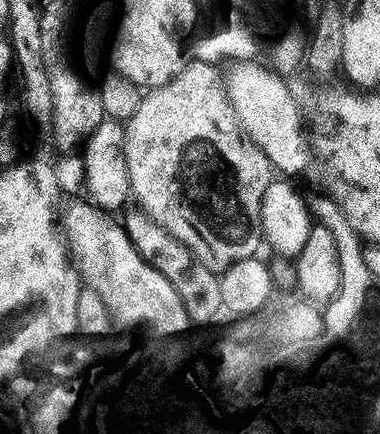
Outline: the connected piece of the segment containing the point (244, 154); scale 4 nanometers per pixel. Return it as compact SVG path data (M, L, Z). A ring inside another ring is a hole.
M194 58L186 62L178 75L167 81L162 87L154 87L142 98L139 109L125 123L125 156L127 157L127 173L129 174L129 190L132 198L137 199L144 214L154 219L176 242L180 243L186 252L190 251L209 271L220 273L226 271L235 261L243 261L254 254L259 243L259 228L261 225L261 202L263 193L267 193L271 182L271 164L269 158L245 135L245 130L239 125L239 117L235 117L235 109L231 109L231 101L227 97L225 77L222 68L216 63L205 63Z

